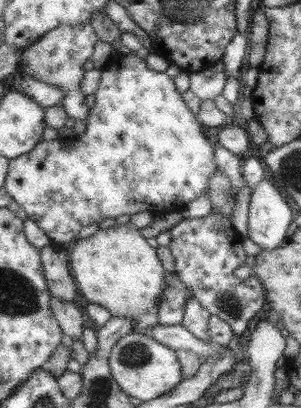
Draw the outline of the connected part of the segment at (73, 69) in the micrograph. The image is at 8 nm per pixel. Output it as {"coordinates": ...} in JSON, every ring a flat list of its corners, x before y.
{"coordinates":[[87,22,77,24,77,26,63,24,57,30,53,30,48,35,38,39,32,48,19,54,21,66,25,69,25,72,22,70,21,73,23,76,30,75,36,80,55,84,61,88,65,92,61,105,66,109,69,116,87,122,91,108,86,106,86,95,81,89,81,84,86,74,84,64,92,58,96,42,98,42,98,34,91,24]]}

